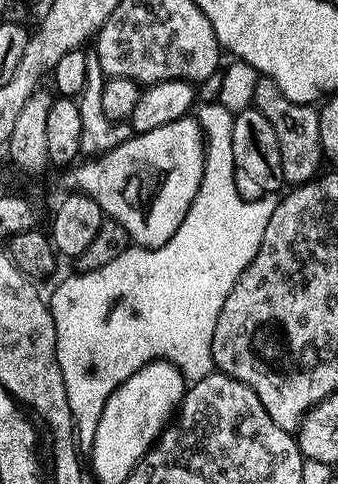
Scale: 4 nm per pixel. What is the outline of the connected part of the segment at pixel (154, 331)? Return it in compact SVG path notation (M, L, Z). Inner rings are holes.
M213 150L206 151L205 169L203 170L201 185L195 194L195 202L191 202L191 210L187 210L187 218L183 218L179 230L175 230L175 234L167 243L158 248L131 246L126 252L119 254L119 258L115 258L115 262L111 262L99 270L77 272L72 274L73 276L67 277L54 290L53 297L48 297L49 312L52 314L53 321L55 322L55 354L59 362L59 370L63 374L63 386L67 390L67 406L71 406L75 429L75 443L78 449L92 449L95 430L99 426L99 418L103 414L103 406L107 402L107 398L123 381L131 378L131 374L135 374L140 368L150 364L152 360L171 361L184 374L186 381L189 382L207 378L215 371L213 335L215 334L215 322L219 318L219 310L223 306L223 302L227 302L227 294L231 294L231 286L235 286L239 274L243 274L243 270L247 270L247 266L255 258L255 254L263 242L263 230L267 230L267 222L271 222L271 214L275 214L275 206L277 205L277 200L273 198L244 200L237 193L236 182L229 177L229 168L231 172L231 160L228 155L220 156L219 153L213 152Z

